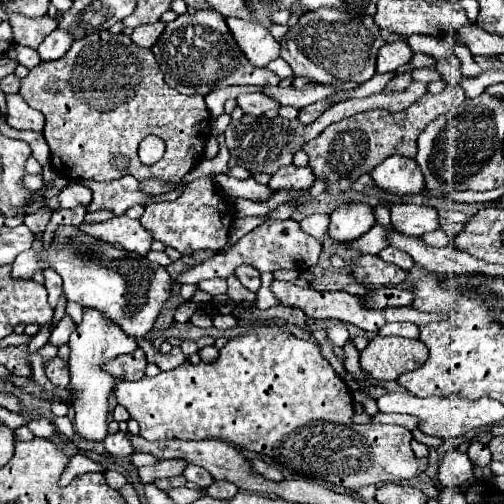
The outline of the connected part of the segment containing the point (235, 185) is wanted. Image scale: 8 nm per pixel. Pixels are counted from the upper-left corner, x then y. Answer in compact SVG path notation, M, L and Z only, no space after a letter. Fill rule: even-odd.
M216 174L214 182L218 190L222 190L226 196L232 198L250 198L250 200L268 200L272 190L264 184L258 184L254 178L248 180L236 180L228 174Z

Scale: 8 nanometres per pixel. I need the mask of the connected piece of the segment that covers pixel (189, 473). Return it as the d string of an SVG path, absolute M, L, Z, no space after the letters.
M194 464L184 466L182 476L184 476L186 480L190 480L190 482L196 482L196 484L198 484L198 486L202 486L202 488L206 488L206 486L210 486L210 484L214 482L214 478L212 478L204 468L194 466Z

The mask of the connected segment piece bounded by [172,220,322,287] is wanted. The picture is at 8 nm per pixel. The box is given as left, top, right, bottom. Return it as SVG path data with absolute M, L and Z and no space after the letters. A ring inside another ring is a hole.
M266 220L252 232L248 232L240 242L236 242L226 254L214 254L206 262L200 262L186 272L182 272L176 280L173 280L172 286L178 287L184 282L198 284L204 278L228 278L234 274L234 270L240 264L250 264L256 270L280 270L280 268L294 268L294 270L308 270L318 264L318 258L322 254L322 242L310 236L300 228L296 220Z

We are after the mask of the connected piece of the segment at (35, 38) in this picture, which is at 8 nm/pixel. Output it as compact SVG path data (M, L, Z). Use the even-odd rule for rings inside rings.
M10 14L10 26L12 26L12 36L16 44L38 48L42 40L56 30L58 21L56 18L44 16L44 18L26 18L22 14Z

